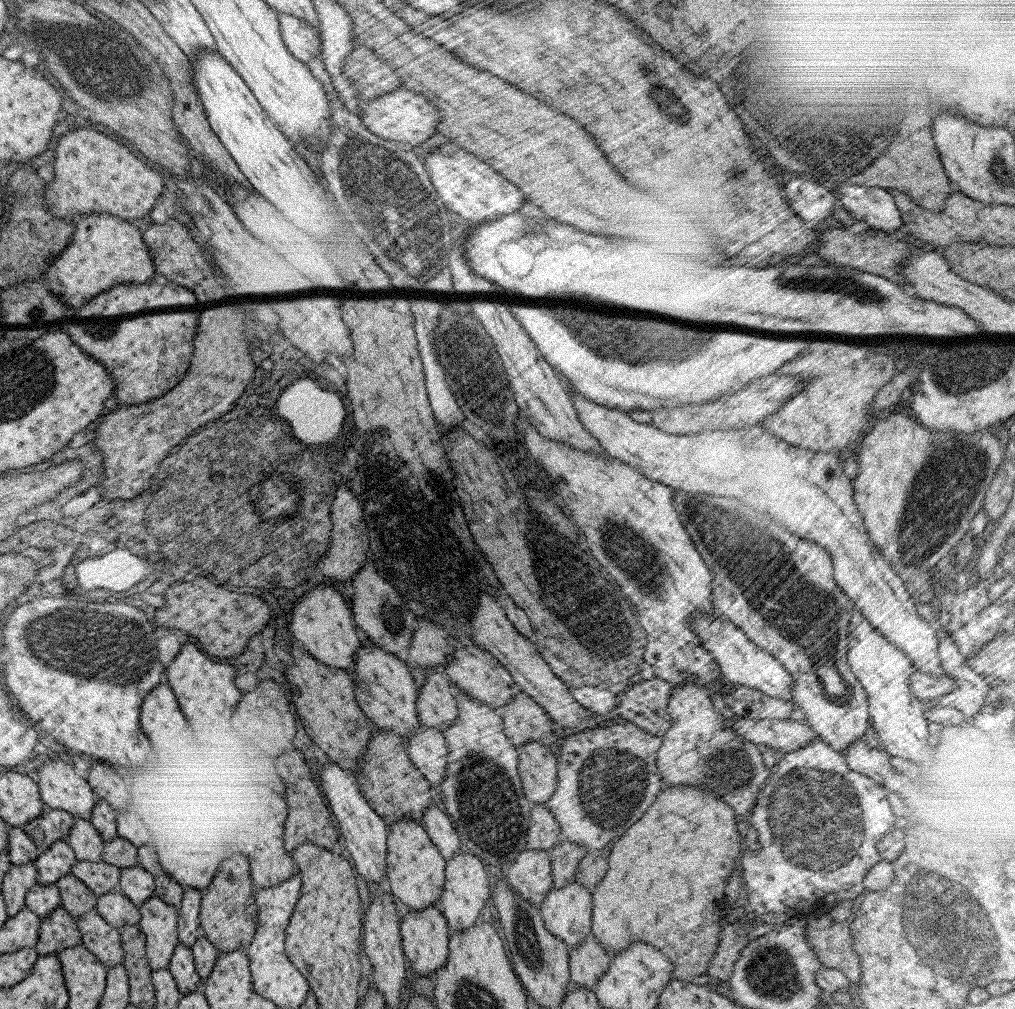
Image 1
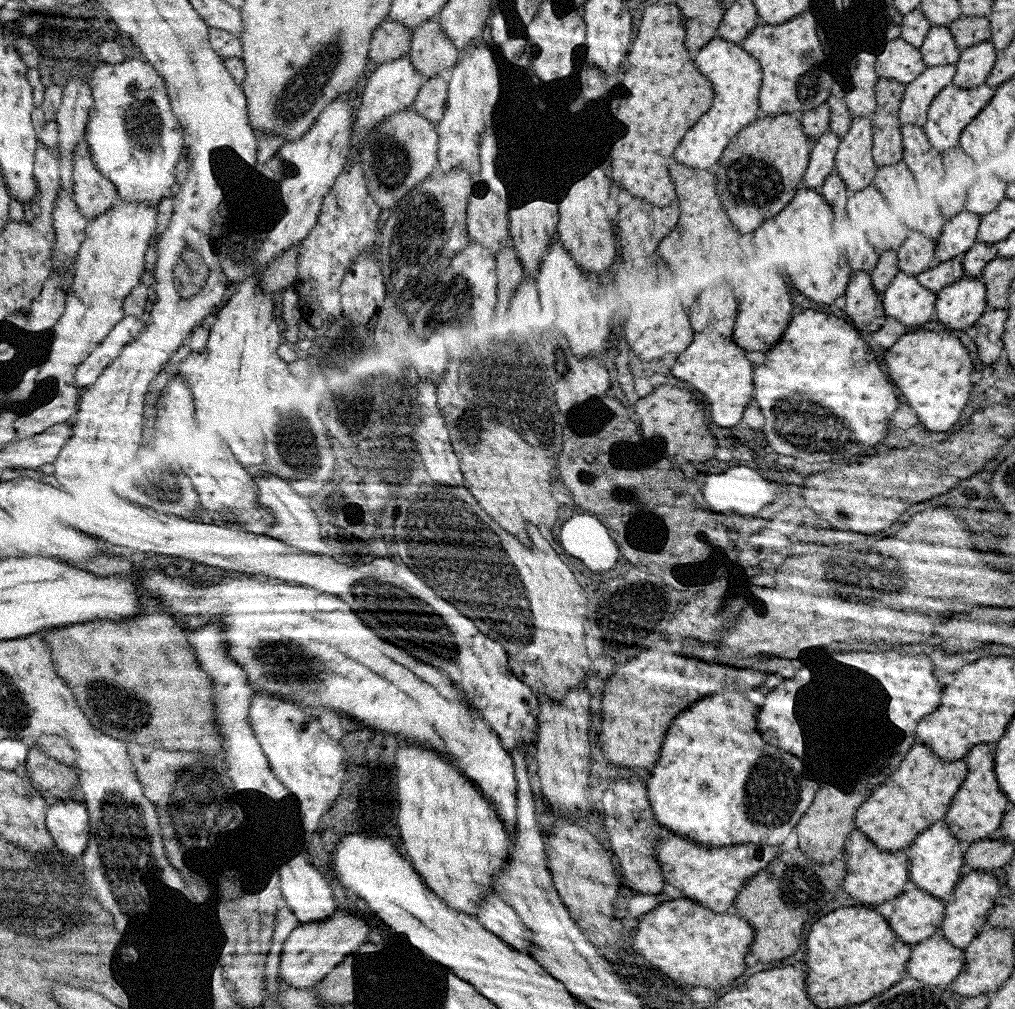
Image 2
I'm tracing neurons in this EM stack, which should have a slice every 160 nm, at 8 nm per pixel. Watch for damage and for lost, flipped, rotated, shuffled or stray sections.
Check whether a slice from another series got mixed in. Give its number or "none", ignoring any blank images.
none

